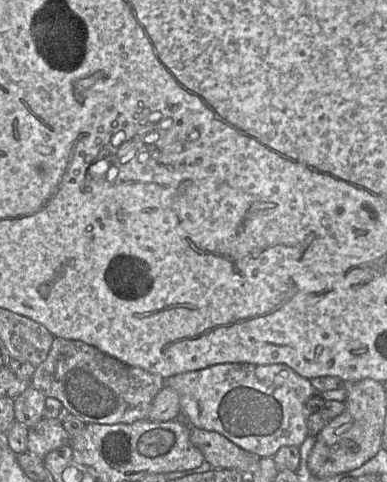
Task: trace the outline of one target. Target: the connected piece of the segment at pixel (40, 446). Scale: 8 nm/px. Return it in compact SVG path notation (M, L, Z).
M43 418L35 426L28 428L28 452L40 460L69 442L70 436L62 423L56 420Z

